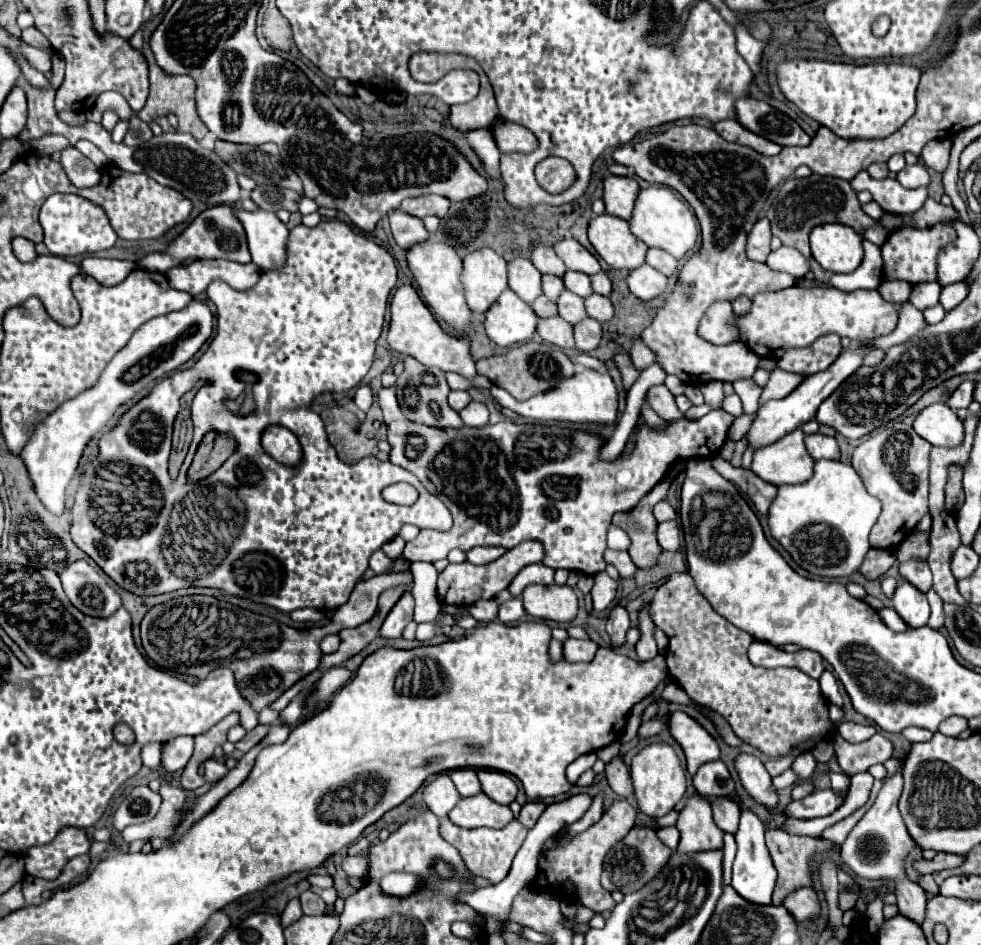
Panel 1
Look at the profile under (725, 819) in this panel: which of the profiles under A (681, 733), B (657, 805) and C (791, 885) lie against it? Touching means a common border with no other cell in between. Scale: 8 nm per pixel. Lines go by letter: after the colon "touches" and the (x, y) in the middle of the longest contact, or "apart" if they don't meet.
A: apart
B: apart
C: apart

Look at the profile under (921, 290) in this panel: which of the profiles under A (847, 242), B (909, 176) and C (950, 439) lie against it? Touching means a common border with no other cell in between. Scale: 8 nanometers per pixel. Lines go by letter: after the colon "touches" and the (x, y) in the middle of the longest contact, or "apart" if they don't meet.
A: apart
B: apart
C: apart

